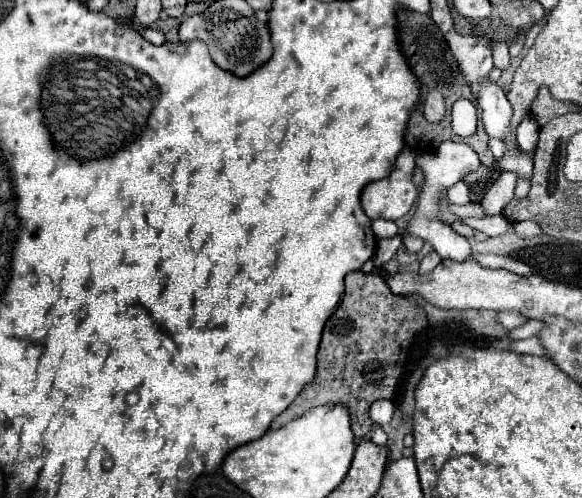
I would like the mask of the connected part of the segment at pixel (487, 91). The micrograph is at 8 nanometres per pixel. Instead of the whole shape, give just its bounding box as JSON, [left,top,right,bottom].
[474,78,512,140]

